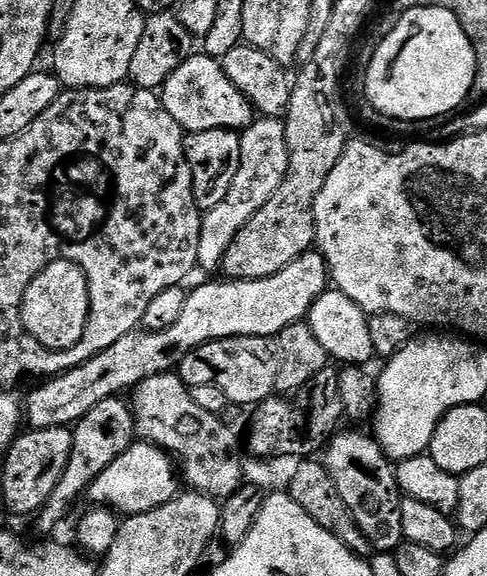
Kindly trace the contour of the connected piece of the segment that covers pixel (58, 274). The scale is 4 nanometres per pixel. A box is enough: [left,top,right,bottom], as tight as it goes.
[20,259,91,351]

